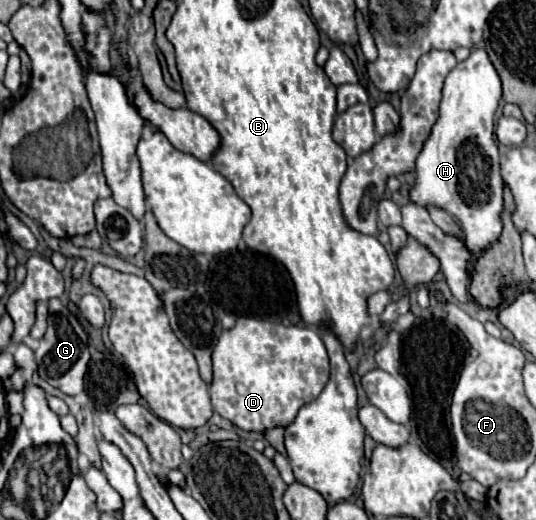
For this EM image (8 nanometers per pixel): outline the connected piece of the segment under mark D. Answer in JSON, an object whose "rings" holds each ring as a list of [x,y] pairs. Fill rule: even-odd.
{"rings":[[[240,317],[232,329],[222,331],[212,351],[212,371],[214,377],[208,391],[214,411],[244,431],[264,433],[272,427],[292,425],[298,409],[320,395],[330,377],[330,361],[326,345],[322,343],[318,331],[312,327],[284,327],[272,321]]]}

